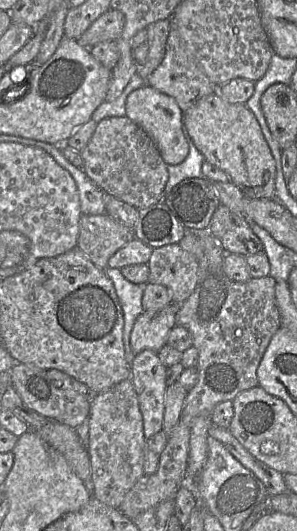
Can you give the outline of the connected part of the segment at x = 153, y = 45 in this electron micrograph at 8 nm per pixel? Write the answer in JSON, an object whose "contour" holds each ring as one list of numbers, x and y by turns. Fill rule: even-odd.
{"contour":[[164,19,151,23,146,30,148,33,149,53,146,62,138,68,138,73,144,79,145,84,165,57,170,20]]}

